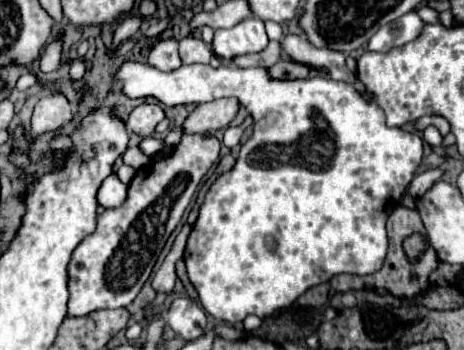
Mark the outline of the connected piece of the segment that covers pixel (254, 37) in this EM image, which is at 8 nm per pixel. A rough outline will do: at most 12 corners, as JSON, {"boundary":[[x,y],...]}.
{"boundary":[[260,18],[216,30],[214,54],[224,62],[260,52],[268,36]]}

